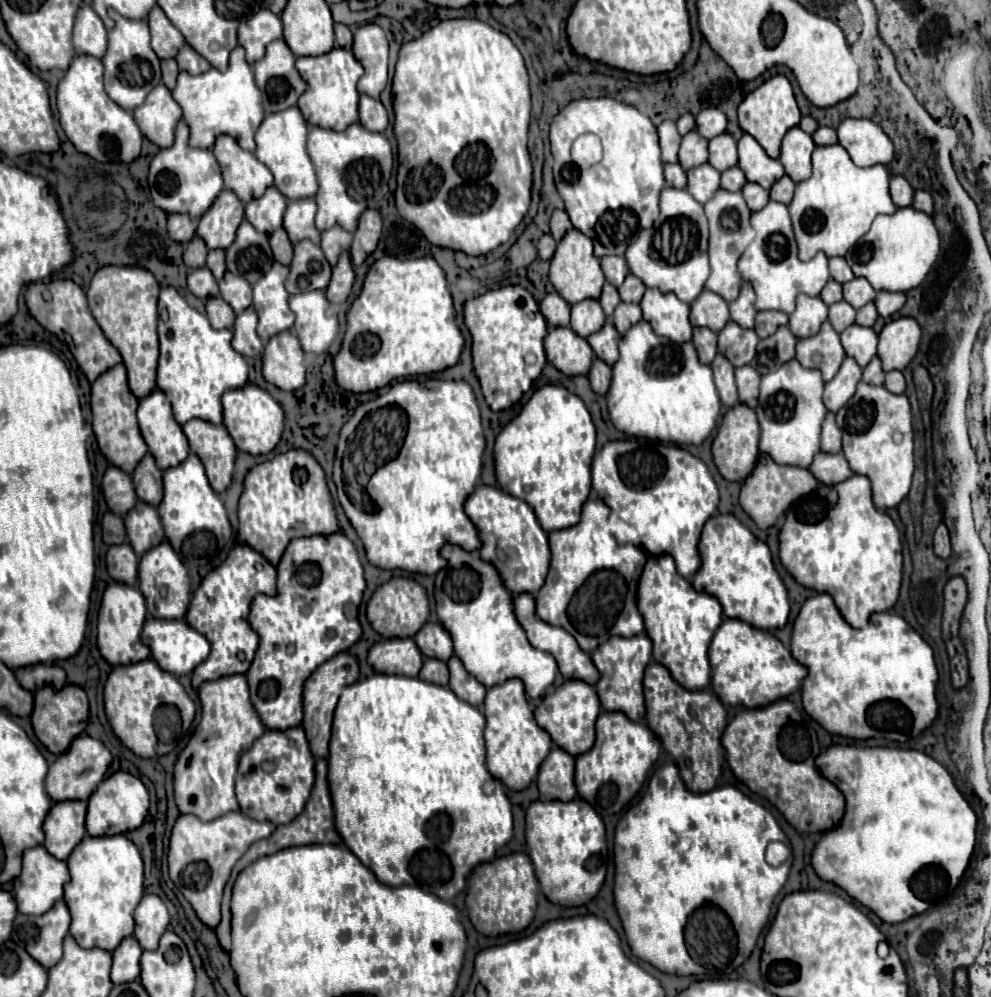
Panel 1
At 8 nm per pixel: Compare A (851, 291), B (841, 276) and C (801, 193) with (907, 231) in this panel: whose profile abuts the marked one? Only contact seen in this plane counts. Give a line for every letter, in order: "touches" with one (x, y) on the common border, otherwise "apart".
A: touches (867, 282)
B: touches (849, 266)
C: touches (869, 229)

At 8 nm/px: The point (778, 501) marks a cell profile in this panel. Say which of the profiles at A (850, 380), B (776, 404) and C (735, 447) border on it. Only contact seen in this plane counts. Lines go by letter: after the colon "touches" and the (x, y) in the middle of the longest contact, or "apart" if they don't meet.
A: apart
B: touches (782, 464)
C: touches (753, 467)

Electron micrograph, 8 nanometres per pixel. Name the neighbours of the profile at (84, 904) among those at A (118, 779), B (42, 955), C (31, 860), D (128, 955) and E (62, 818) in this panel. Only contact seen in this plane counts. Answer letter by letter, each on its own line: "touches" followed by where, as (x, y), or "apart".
A: touches (107, 835)
B: touches (69, 914)
C: touches (68, 880)
D: touches (120, 942)
E: touches (75, 847)

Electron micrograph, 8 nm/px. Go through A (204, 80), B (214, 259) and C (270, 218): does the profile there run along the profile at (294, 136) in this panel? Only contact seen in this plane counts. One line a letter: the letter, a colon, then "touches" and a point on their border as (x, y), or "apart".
A: touches (255, 133)
B: apart
C: touches (280, 192)

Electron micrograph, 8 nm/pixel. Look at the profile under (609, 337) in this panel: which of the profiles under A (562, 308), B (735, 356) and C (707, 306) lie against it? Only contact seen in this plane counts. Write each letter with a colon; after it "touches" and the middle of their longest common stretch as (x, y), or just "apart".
A: apart
B: apart
C: apart

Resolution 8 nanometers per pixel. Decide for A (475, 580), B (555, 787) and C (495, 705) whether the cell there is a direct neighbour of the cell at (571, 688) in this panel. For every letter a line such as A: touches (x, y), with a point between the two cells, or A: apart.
A: touches (546, 691)
B: touches (566, 751)
C: touches (540, 726)

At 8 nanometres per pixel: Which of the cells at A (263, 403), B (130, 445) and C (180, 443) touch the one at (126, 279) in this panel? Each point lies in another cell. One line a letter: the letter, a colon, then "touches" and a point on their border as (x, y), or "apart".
A: apart
B: touches (127, 382)
C: touches (148, 394)

